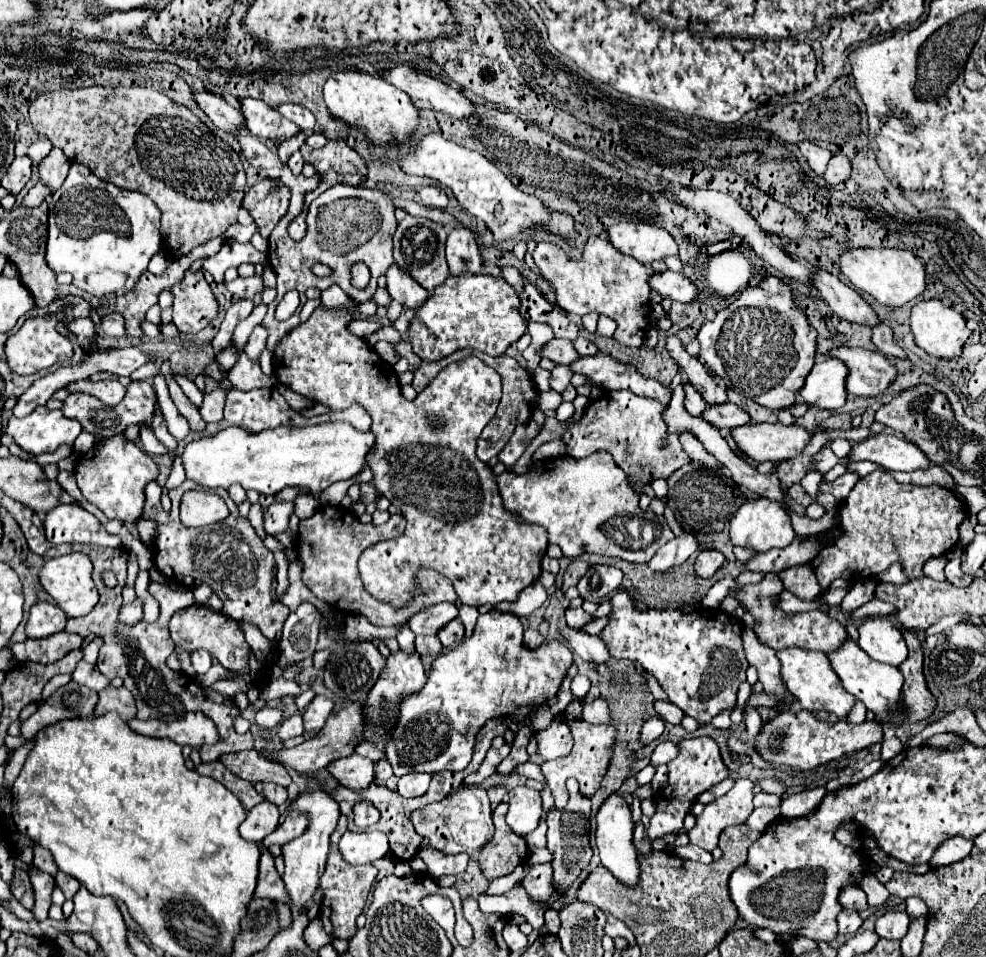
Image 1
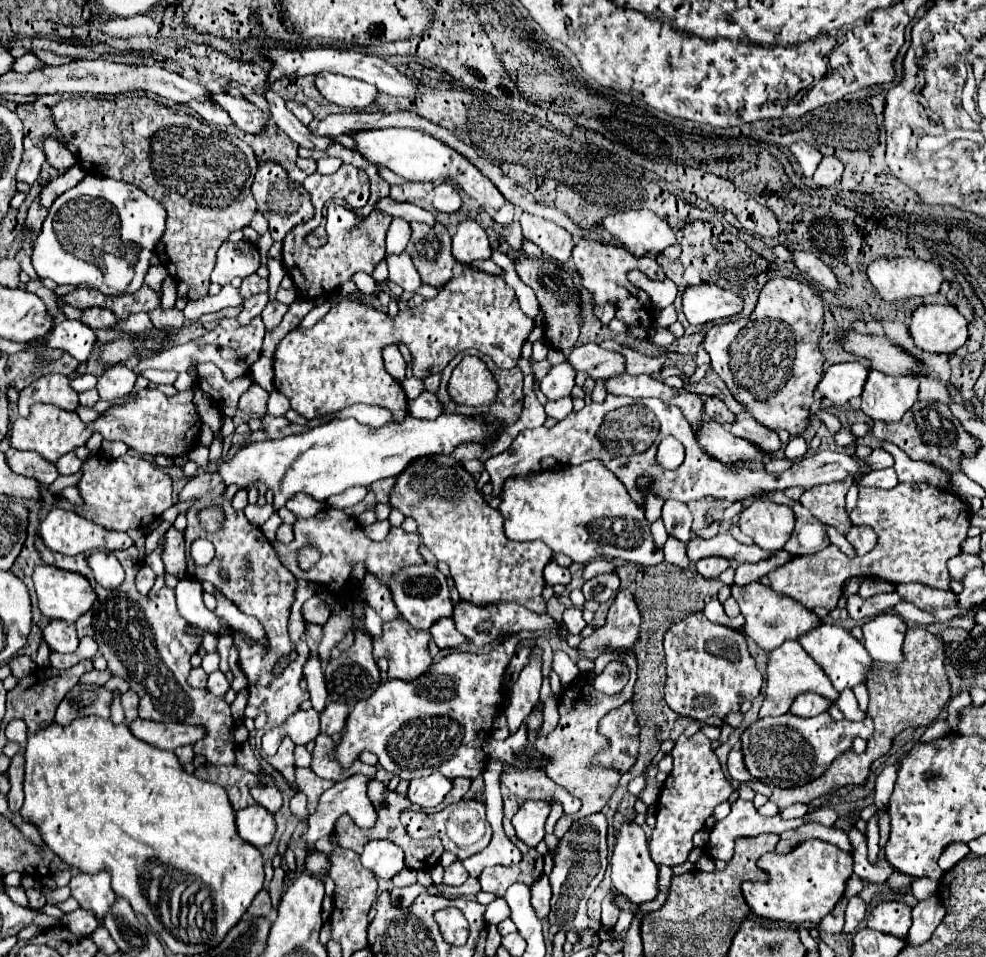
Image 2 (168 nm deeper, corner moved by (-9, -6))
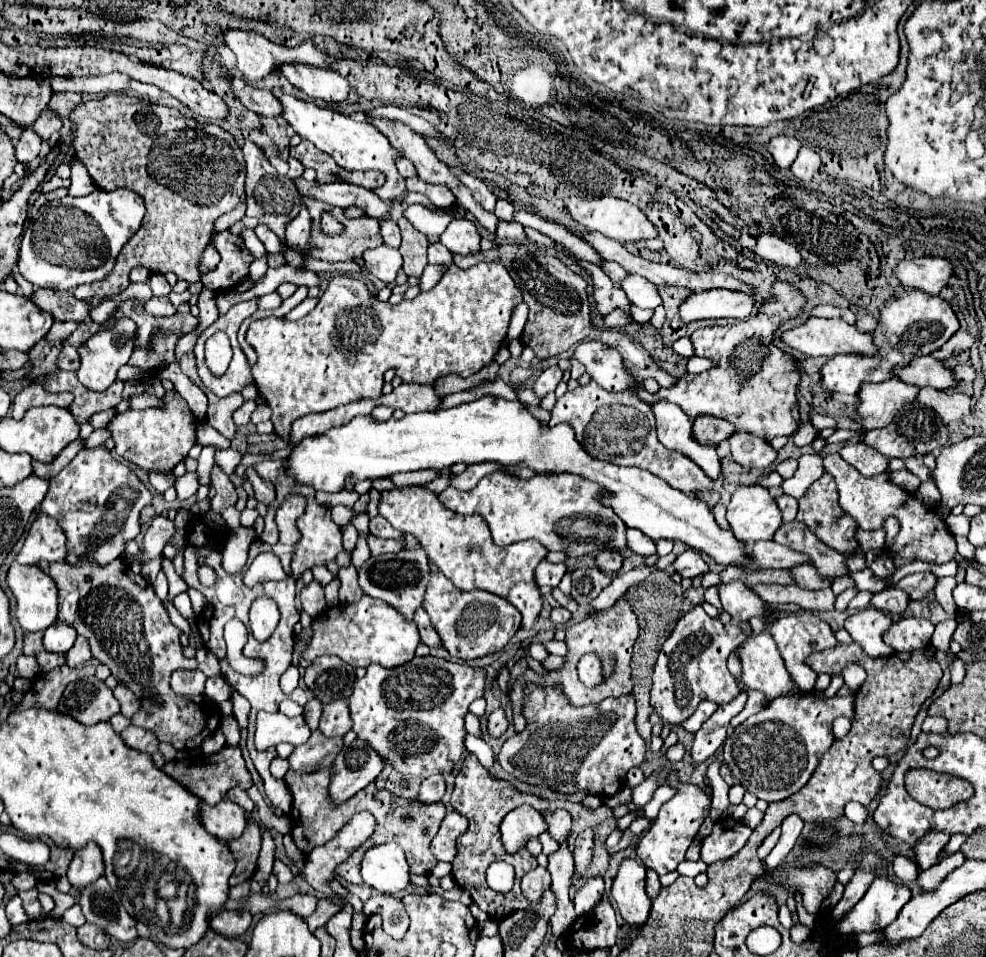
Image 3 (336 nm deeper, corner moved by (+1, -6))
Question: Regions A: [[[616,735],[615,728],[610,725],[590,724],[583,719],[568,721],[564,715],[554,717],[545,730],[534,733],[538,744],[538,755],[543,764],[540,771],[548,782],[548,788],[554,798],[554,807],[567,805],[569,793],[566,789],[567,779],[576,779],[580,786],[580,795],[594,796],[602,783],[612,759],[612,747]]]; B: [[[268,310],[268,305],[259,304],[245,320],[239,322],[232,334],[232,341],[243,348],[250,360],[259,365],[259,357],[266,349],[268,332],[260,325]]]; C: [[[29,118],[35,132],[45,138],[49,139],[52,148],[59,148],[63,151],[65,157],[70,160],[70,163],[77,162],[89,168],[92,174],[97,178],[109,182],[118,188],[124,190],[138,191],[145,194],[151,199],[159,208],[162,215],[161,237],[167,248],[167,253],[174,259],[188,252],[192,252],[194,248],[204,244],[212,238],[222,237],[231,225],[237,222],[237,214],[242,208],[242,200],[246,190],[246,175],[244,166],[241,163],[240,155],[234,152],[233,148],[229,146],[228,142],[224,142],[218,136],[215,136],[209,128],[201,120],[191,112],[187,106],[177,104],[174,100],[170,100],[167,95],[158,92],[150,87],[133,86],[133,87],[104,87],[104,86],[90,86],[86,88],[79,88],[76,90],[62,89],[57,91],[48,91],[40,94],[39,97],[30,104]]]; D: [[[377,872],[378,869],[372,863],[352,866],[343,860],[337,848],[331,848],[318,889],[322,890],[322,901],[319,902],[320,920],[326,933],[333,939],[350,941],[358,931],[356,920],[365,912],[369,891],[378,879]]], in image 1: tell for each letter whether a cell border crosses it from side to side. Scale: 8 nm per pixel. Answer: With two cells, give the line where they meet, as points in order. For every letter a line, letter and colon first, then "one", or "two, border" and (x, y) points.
A: two, border (559, 718), (570, 729), (573, 738), (571, 749), (566, 755), (544, 761)
B: two, border (259, 325), (250, 333), (243, 347)
C: one
D: one

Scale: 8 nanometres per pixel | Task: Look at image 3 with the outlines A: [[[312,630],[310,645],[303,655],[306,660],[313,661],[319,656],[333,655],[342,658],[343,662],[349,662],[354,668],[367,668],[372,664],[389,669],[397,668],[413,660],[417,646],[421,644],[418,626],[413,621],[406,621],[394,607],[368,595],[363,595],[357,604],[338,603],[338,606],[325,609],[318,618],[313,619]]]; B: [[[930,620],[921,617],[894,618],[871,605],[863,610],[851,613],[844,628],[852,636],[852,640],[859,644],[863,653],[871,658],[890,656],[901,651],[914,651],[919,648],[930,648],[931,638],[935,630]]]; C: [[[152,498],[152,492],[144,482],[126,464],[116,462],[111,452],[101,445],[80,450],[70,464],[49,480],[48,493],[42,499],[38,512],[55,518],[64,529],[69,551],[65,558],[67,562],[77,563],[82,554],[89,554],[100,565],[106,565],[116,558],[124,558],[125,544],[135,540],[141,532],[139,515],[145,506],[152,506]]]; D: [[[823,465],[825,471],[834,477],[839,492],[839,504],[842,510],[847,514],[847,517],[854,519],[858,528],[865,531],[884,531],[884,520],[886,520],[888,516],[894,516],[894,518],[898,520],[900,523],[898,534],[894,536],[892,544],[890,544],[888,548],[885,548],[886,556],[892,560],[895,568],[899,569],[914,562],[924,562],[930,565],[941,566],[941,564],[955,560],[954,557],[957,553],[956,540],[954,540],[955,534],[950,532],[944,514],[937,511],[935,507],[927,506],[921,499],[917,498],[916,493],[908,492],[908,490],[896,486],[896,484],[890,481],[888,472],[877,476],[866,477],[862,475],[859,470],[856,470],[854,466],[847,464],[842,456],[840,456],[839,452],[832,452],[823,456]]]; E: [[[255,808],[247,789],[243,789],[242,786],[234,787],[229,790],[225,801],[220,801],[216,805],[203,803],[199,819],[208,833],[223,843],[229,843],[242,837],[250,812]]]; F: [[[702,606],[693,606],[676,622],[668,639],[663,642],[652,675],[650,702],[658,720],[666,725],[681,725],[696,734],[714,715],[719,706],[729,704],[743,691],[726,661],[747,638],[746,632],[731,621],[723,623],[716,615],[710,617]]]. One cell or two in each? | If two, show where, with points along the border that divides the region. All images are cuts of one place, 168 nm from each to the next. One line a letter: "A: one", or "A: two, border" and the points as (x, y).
A: one
B: two, border (894, 618), (885, 632), (884, 640), (895, 652)
C: one
D: one
E: two, border (226, 799), (237, 803), (248, 816)
F: two, border (718, 707), (713, 701), (704, 699), (681, 725)

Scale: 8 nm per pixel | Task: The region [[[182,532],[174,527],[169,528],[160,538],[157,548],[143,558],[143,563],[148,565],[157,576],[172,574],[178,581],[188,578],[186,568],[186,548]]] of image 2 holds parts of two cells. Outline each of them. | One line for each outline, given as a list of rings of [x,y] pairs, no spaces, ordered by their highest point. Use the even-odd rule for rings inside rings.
[[[174,527],[165,532],[165,548],[162,560],[165,564],[165,573],[172,574],[178,581],[188,578],[186,568],[186,548],[182,532],[177,531]]]
[[[165,535],[160,538],[157,548],[154,552],[150,552],[147,557],[143,558],[143,563],[148,565],[157,576],[165,575],[165,564],[162,560],[163,552],[165,548]]]

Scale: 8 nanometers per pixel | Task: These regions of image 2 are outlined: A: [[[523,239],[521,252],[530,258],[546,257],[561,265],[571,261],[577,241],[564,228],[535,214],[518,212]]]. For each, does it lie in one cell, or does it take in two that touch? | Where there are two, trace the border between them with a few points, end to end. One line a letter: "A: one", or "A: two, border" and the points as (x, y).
A: two, border (525, 238), (535, 243), (547, 257)

